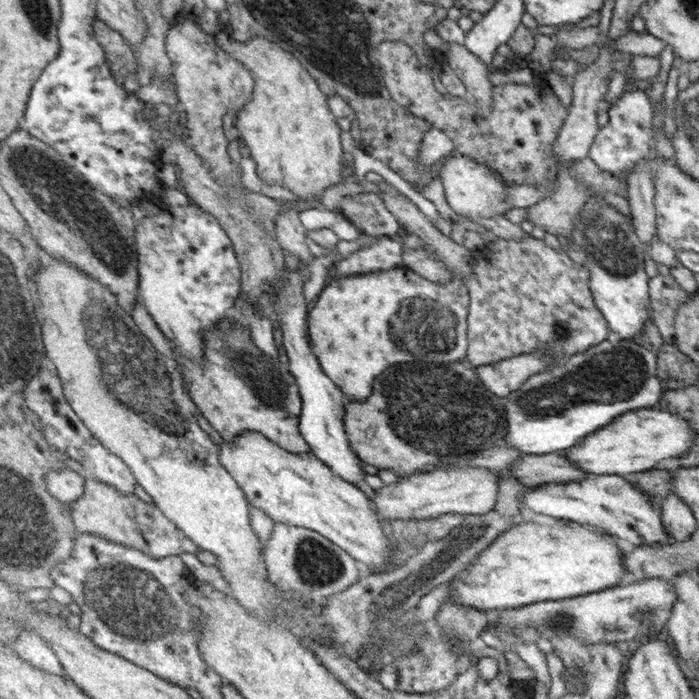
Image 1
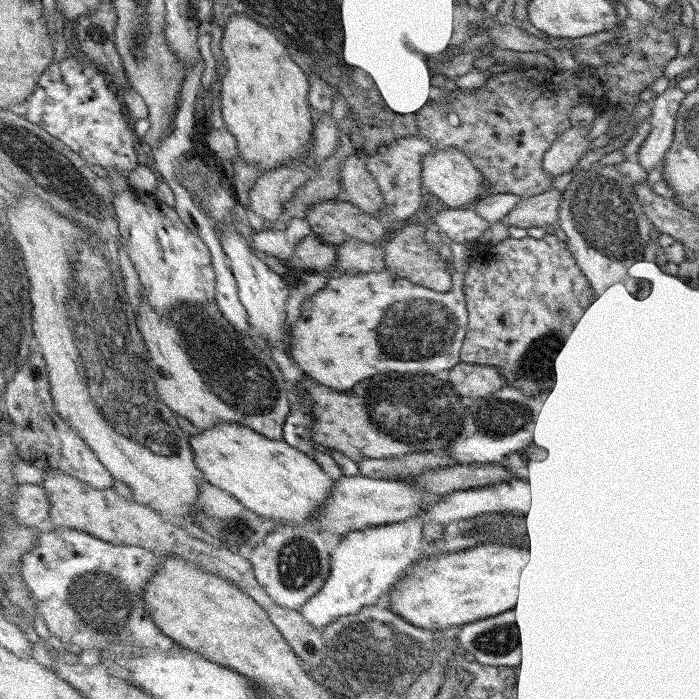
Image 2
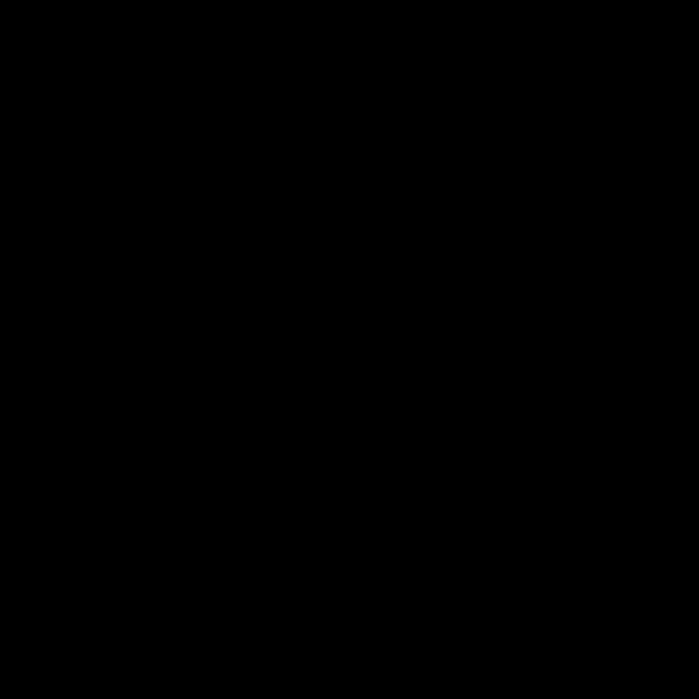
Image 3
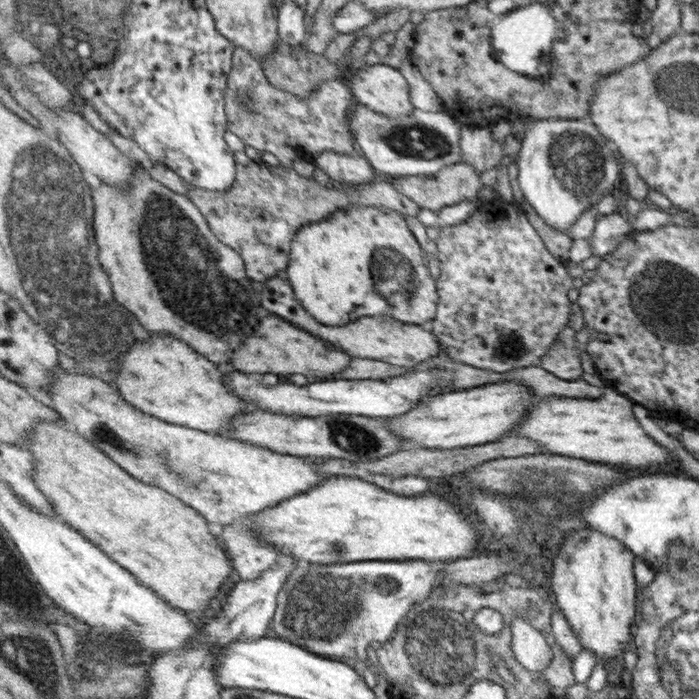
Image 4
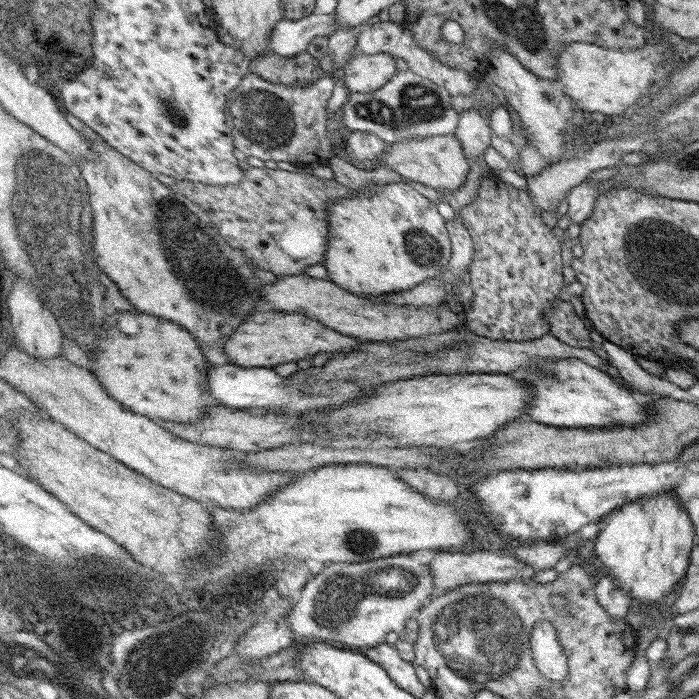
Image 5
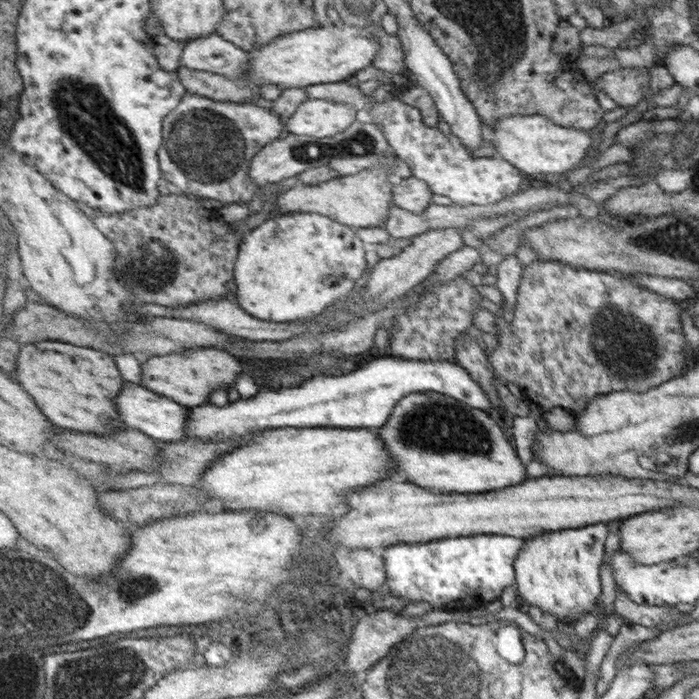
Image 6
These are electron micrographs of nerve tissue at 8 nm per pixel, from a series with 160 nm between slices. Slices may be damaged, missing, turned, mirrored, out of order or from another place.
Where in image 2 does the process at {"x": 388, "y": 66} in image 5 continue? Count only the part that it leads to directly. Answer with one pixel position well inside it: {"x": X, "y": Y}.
{"x": 452, "y": 176}

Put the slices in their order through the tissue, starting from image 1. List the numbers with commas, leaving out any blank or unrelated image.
1, 2, 4, 5, 6

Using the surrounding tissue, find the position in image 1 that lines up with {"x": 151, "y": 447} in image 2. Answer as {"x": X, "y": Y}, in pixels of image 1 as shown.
{"x": 165, "y": 438}

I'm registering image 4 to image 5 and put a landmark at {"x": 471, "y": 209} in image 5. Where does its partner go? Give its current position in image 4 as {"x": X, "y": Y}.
{"x": 451, "y": 236}

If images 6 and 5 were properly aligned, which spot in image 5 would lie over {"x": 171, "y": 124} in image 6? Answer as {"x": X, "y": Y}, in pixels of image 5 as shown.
{"x": 229, "y": 98}

